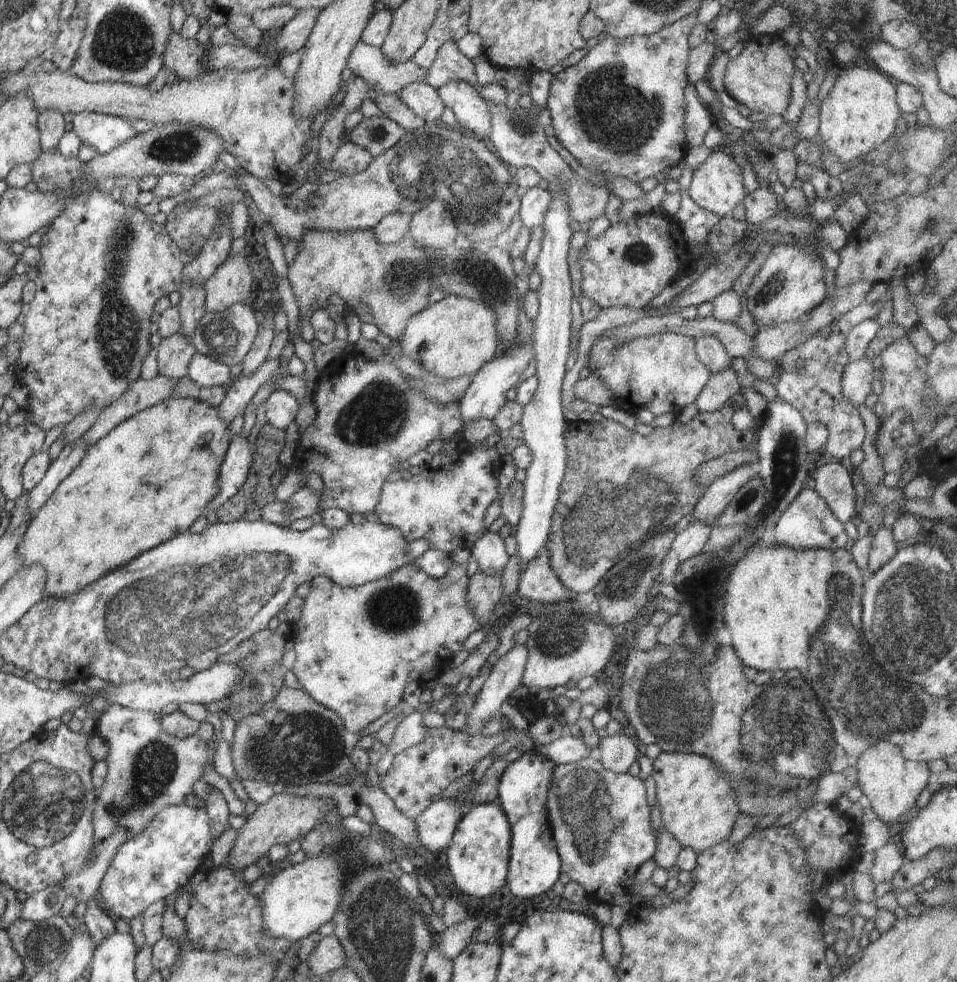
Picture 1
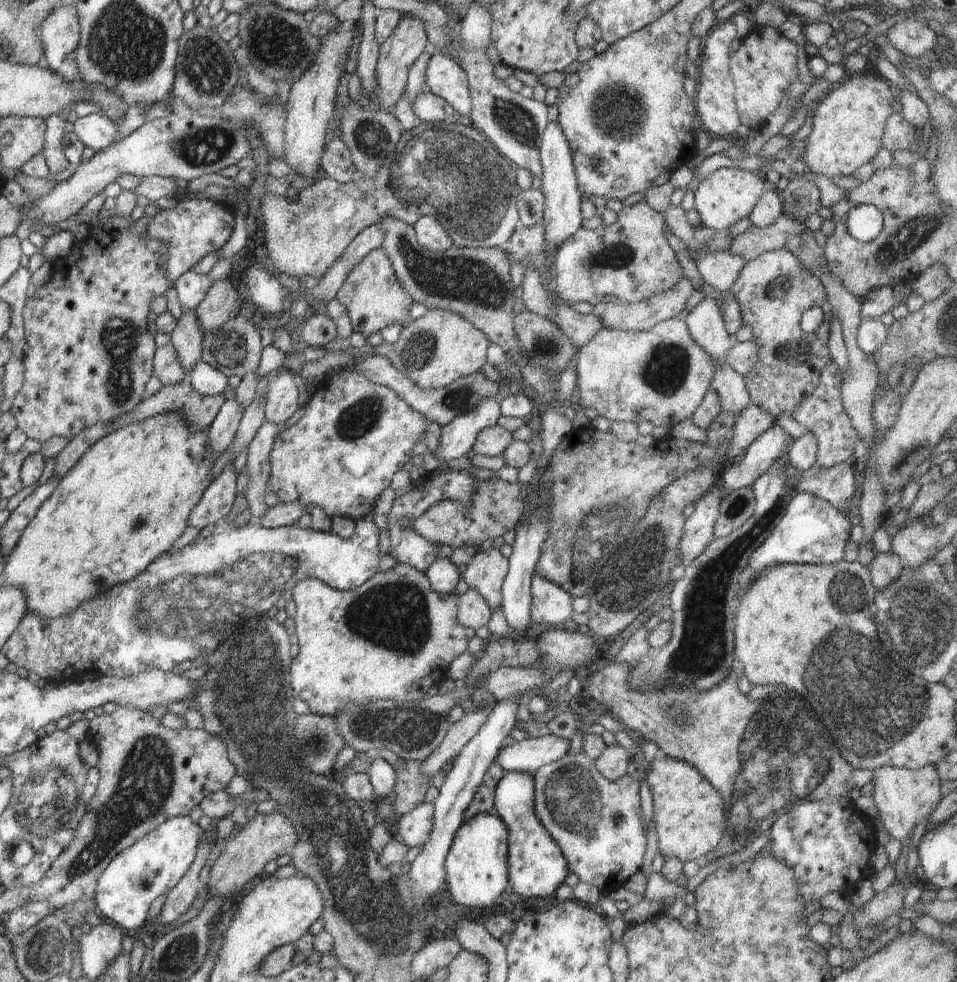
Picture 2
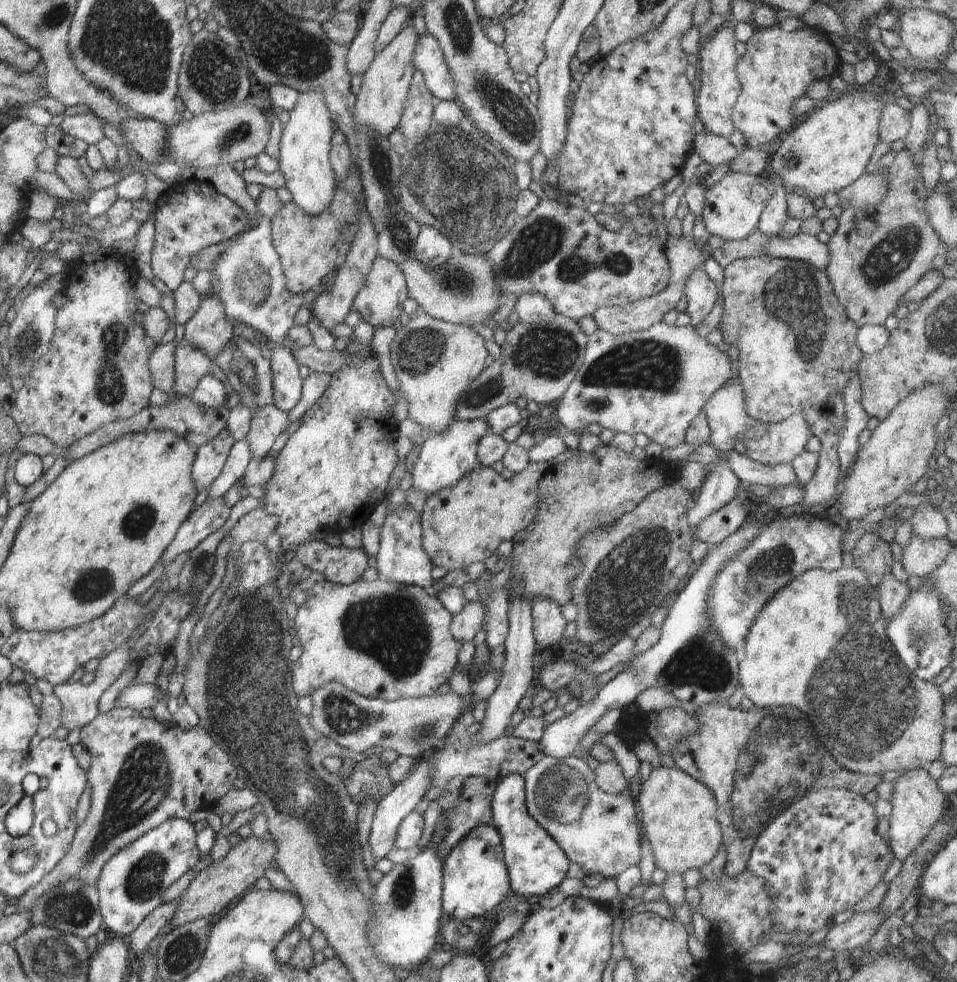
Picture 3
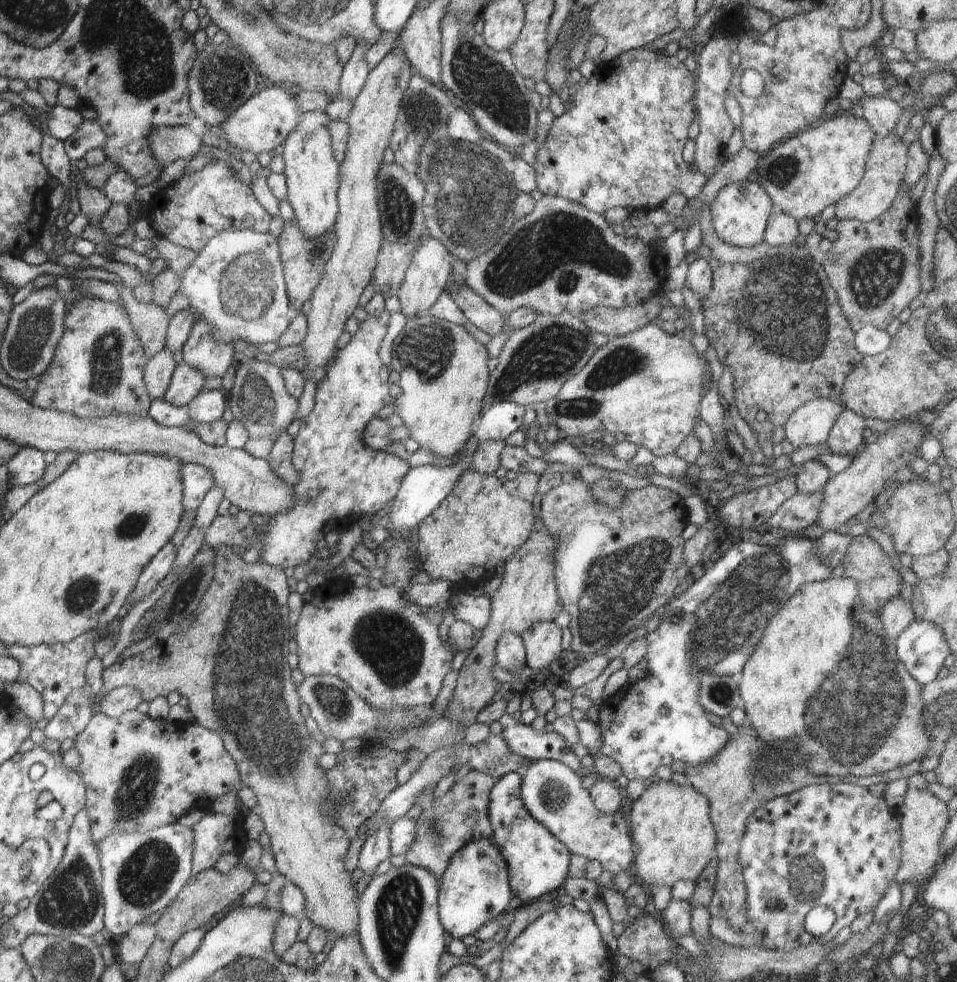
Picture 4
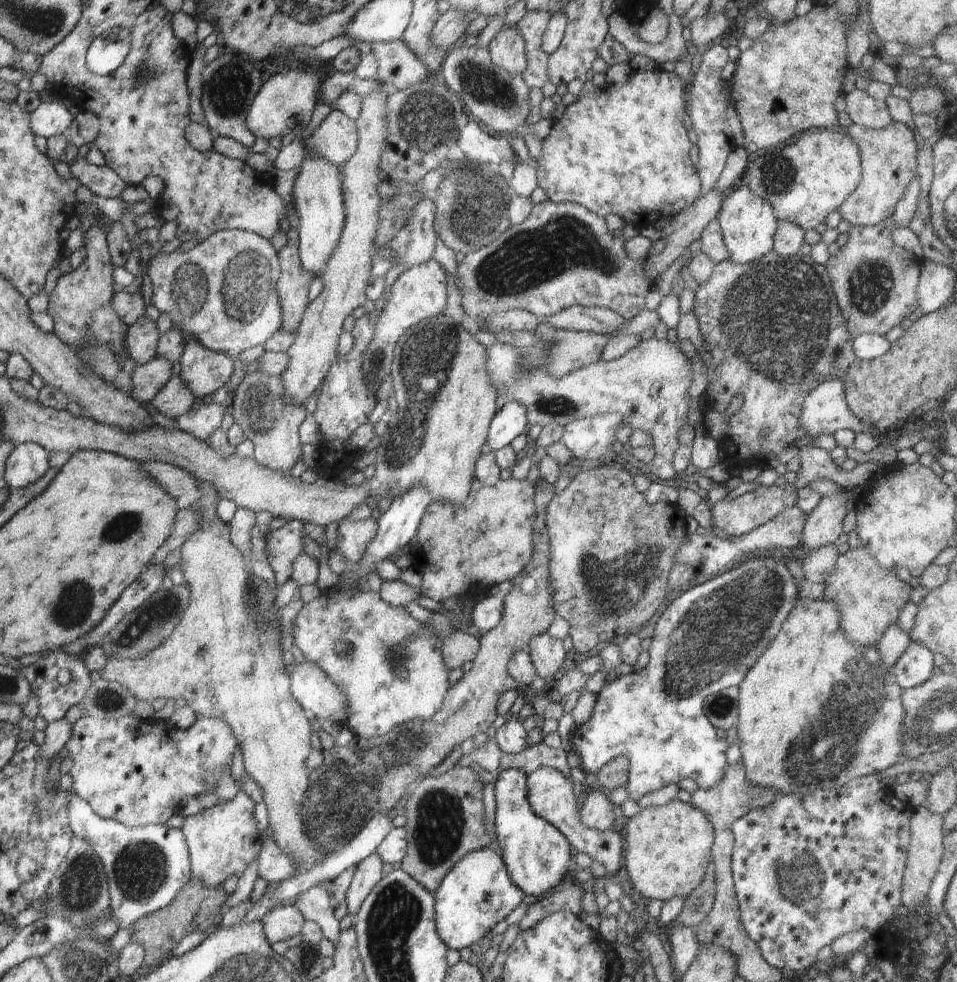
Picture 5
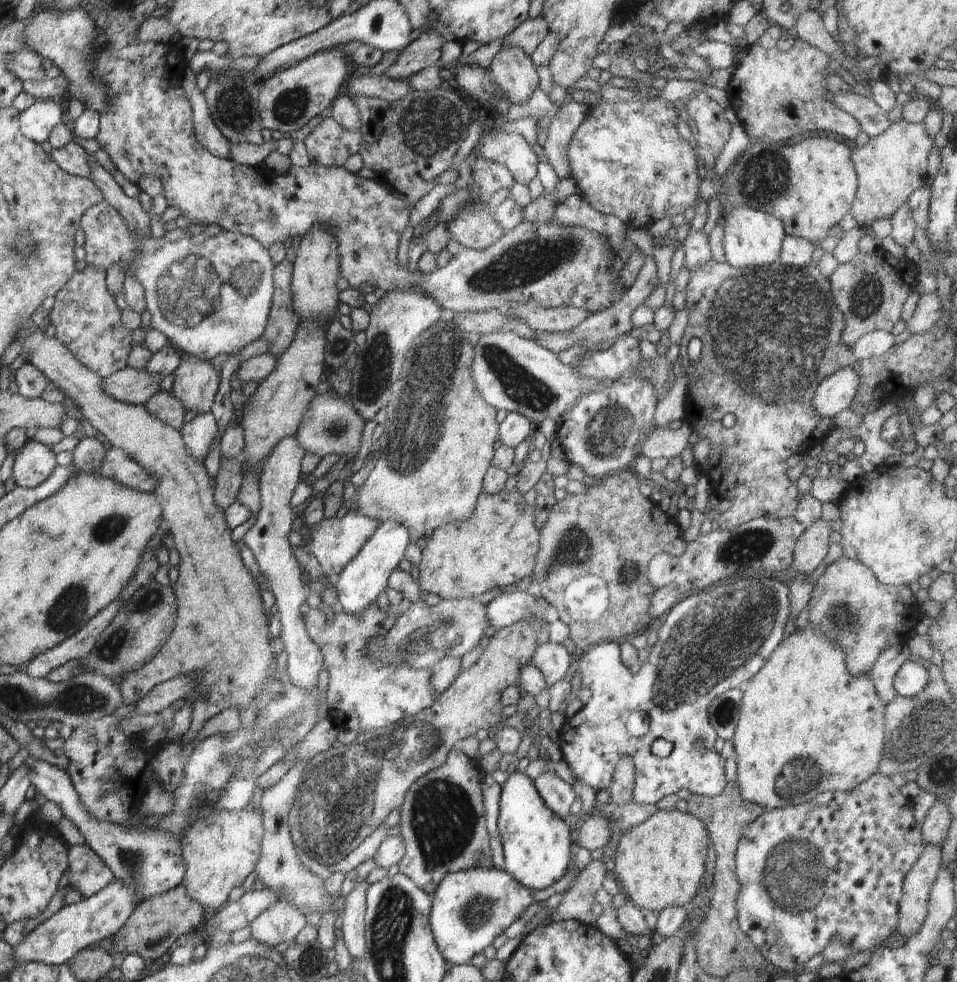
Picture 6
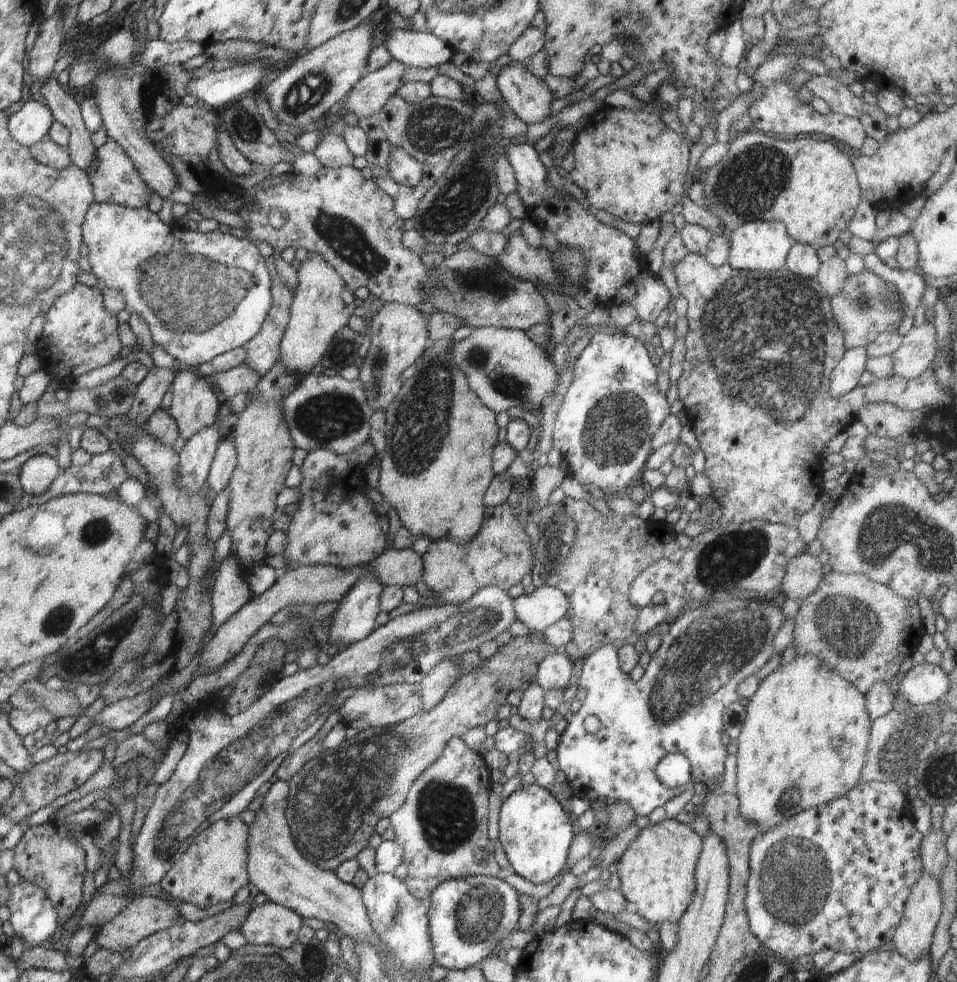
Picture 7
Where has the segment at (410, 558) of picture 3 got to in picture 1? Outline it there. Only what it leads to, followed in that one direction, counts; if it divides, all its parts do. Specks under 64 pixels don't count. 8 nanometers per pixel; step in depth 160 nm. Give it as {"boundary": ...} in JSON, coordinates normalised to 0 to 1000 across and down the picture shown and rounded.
{"boundary":[[[504,451],[485,452],[485,461],[474,456],[454,463],[438,483],[426,488],[403,490],[399,496],[397,509],[392,517],[395,532],[410,535],[420,541],[421,547],[429,552],[446,548],[451,559],[472,562],[475,558],[491,558],[508,541],[506,522],[519,506],[520,485],[527,466],[520,463],[517,454],[508,455]]]}

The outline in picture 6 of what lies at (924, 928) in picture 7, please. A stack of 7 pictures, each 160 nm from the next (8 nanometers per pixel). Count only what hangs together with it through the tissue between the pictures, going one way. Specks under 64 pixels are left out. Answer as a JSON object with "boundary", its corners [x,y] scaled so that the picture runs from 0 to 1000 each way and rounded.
{"boundary":[[[967,859],[963,872],[946,892],[937,947],[947,958],[959,951],[970,933],[970,914],[980,894],[983,878],[982,862]]]}

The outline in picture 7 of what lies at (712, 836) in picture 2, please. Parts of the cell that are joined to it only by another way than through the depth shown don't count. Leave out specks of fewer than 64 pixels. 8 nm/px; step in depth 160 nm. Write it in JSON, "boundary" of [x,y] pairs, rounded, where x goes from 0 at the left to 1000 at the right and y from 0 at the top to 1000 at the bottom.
{"boundary":[[[696,834],[671,844],[645,877],[649,910],[659,926],[683,942],[711,939],[727,910],[726,885],[732,865],[732,852],[721,839]]]}

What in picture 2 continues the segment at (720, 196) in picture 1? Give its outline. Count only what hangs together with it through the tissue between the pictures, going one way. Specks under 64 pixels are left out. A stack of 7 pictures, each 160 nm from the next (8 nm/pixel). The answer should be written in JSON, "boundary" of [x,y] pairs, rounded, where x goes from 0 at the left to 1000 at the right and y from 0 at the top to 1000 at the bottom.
{"boundary":[[[766,170],[751,171],[730,185],[729,191],[725,195],[726,213],[736,230],[746,234],[770,235],[773,232],[771,224],[783,220],[803,190],[805,189],[798,184],[796,176]]]}

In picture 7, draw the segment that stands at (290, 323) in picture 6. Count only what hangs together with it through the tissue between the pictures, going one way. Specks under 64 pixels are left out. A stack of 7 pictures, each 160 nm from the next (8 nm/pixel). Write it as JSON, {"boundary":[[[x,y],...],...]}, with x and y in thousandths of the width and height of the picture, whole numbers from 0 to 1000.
{"boundary":[[[277,263],[277,269],[284,283],[284,314],[270,341],[254,353],[257,356],[255,371],[265,377],[272,386],[289,371],[293,364],[292,351],[301,333],[306,308],[305,297],[290,283],[285,263]]]}

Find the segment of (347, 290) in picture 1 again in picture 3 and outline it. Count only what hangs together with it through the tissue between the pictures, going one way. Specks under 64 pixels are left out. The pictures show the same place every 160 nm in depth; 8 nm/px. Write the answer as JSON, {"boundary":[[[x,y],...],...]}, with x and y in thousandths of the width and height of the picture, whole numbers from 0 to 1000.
{"boundary":[[[395,260],[389,269],[389,273],[387,273],[382,287],[380,287],[380,293],[374,295],[374,301],[370,303],[368,316],[376,318],[378,327],[389,331],[391,336],[410,333],[410,330],[419,322],[420,310],[426,303],[424,283],[422,283],[422,277],[418,275],[418,271],[412,265]]]}

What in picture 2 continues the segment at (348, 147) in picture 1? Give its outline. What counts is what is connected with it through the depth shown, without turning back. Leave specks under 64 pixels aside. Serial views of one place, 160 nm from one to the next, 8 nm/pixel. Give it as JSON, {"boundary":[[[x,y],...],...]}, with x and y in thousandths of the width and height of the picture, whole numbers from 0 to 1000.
{"boundary":[[[348,141],[340,148],[334,169],[341,179],[352,183],[354,186],[365,186],[375,180],[374,173],[367,162],[366,152],[357,142]]]}

